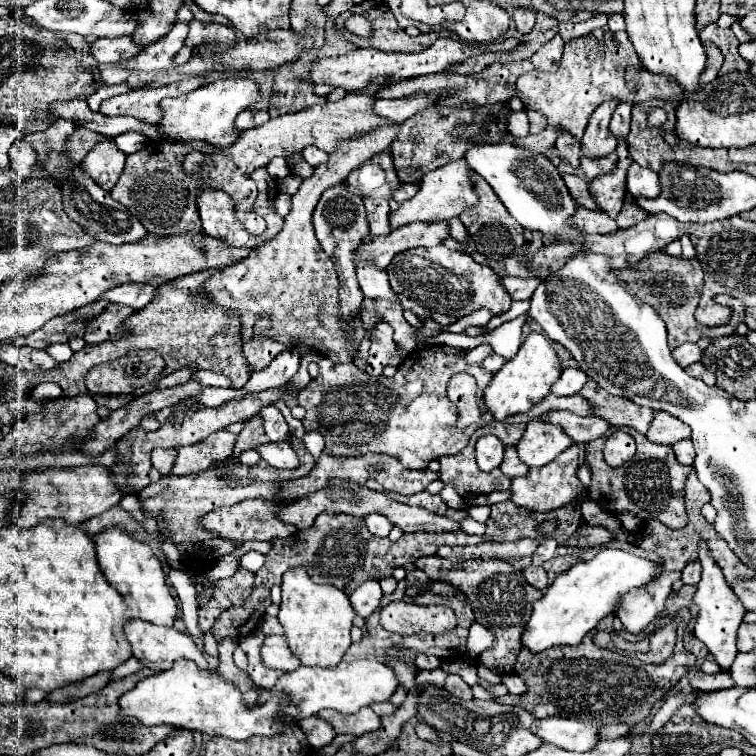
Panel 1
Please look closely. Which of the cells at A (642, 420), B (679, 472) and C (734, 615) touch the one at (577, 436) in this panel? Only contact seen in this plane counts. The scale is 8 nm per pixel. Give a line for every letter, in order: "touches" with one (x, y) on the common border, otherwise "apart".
A: touches (602, 417)
B: touches (599, 437)
C: apart

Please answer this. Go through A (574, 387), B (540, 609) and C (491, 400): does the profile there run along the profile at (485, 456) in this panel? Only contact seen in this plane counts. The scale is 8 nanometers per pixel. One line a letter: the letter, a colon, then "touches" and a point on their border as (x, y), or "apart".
A: apart
B: apart
C: apart

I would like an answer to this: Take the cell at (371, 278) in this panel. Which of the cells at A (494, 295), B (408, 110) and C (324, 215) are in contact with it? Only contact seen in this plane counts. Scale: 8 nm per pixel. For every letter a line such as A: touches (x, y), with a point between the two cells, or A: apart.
A: touches (389, 283)
B: apart
C: touches (358, 282)

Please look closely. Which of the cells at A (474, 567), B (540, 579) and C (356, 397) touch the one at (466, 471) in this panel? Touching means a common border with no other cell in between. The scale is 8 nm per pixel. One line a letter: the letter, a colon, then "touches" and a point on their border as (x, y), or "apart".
A: apart
B: apart
C: touches (456, 452)

